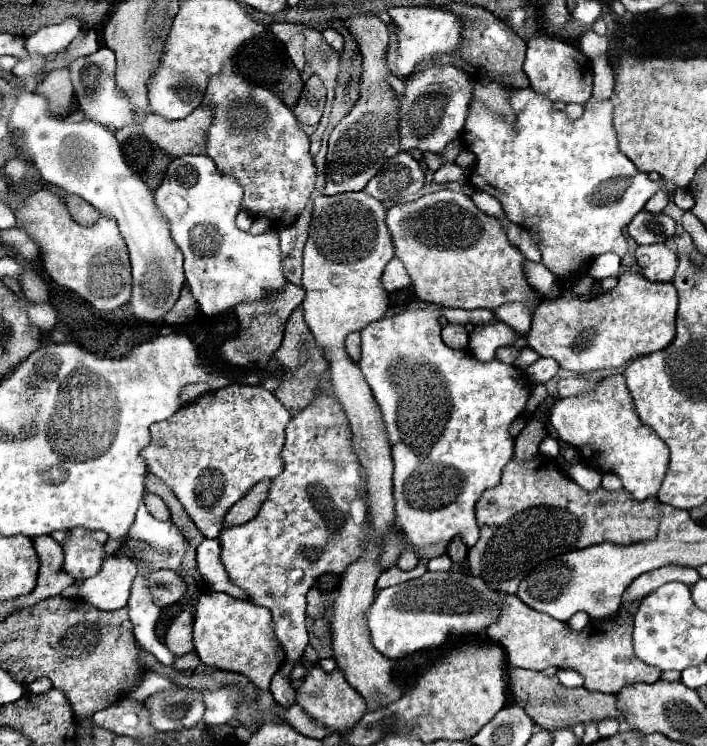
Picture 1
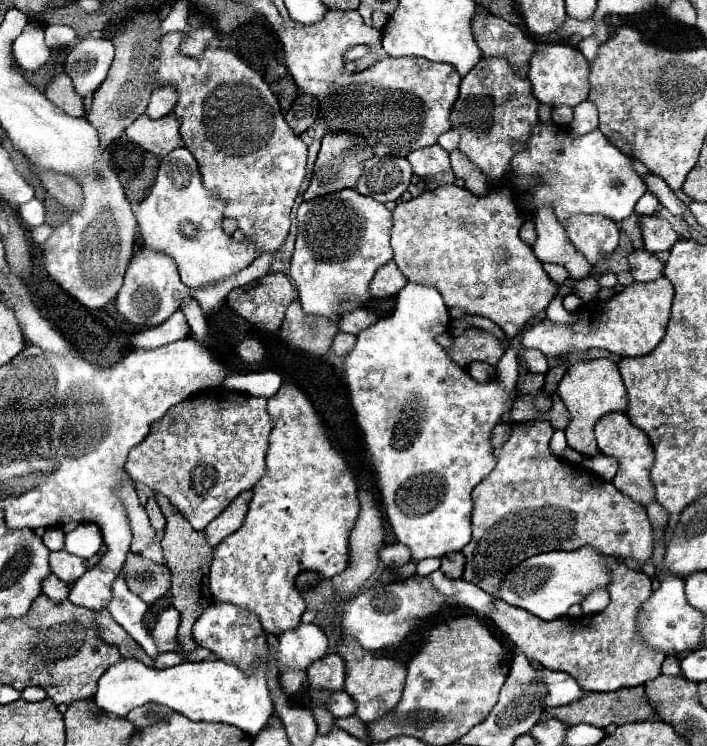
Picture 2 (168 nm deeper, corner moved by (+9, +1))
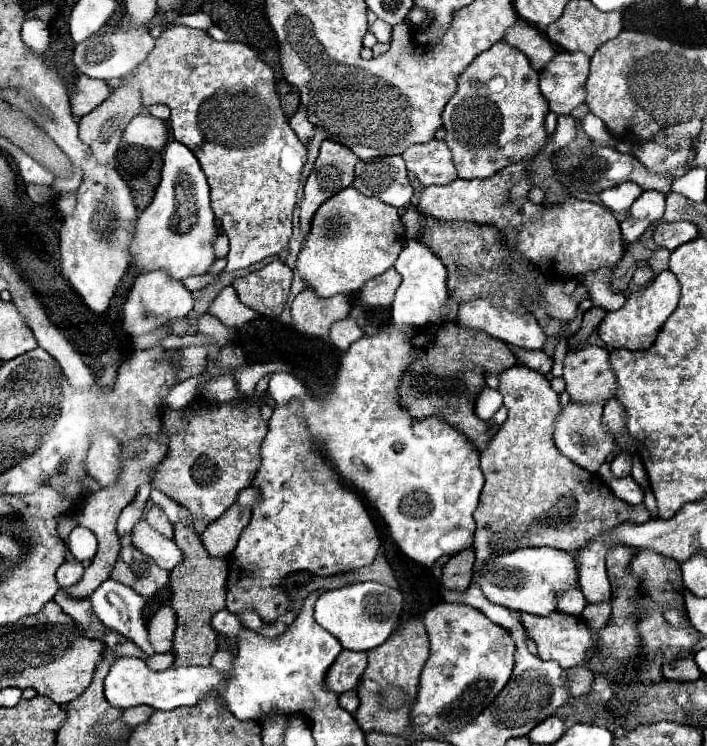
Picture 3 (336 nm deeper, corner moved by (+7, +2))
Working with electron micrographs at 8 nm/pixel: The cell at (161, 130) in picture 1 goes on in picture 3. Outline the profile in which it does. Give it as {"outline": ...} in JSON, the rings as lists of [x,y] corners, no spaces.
{"outline":[[[148,112],[138,114],[124,130],[122,140],[126,144],[142,146],[142,148],[152,148],[152,150],[164,150],[170,134],[166,128],[166,122],[150,116]]]}

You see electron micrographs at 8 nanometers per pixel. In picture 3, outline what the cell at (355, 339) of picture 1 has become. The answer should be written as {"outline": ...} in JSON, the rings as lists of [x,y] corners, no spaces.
{"outline":[[[344,318],[344,320],[336,322],[330,330],[330,338],[332,338],[334,346],[342,352],[346,352],[348,346],[362,336],[364,336],[364,332],[358,328],[358,324],[352,318]]]}

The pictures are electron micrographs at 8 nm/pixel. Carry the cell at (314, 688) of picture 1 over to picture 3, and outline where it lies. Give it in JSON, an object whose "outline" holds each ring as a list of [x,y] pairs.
{"outline":[[[350,690],[350,692],[346,692],[346,694],[340,696],[340,706],[342,706],[346,712],[350,712],[350,714],[356,712],[358,704],[360,704],[360,702],[358,702],[358,696],[356,696],[354,690]]]}

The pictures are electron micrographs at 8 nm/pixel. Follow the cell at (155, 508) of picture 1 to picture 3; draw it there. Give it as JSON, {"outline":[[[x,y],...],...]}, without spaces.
{"outline":[[[152,506],[152,508],[148,510],[148,514],[146,514],[146,522],[148,522],[154,530],[158,530],[160,534],[164,534],[166,538],[172,538],[172,534],[174,534],[172,524],[170,524],[168,516],[164,514],[164,510],[162,510],[160,506]]]}

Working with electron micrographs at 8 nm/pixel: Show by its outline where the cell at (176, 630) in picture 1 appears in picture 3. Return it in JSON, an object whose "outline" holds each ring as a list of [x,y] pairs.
{"outline":[[[162,606],[148,624],[150,642],[156,652],[172,652],[174,630],[176,630],[176,614],[170,606]]]}

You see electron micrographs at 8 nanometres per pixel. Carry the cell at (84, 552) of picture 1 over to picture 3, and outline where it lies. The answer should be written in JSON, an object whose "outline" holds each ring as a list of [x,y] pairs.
{"outline":[[[66,560],[58,570],[56,570],[56,578],[58,578],[58,584],[60,584],[60,588],[70,588],[70,586],[74,586],[80,578],[82,578],[82,574],[84,574],[84,566],[82,566],[82,562],[78,562],[78,560]]]}

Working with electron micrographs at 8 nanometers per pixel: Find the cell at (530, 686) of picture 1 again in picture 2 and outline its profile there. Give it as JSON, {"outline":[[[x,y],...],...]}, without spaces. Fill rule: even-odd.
{"outline":[[[644,685],[638,687],[622,687],[616,691],[608,691],[608,693],[586,693],[582,699],[578,699],[576,703],[564,705],[564,707],[556,707],[552,711],[548,711],[552,717],[560,719],[562,723],[566,723],[568,727],[578,725],[578,723],[588,723],[594,727],[608,727],[610,723],[614,725],[626,725],[626,723],[636,723],[636,721],[648,721],[654,717],[654,709],[646,697],[646,689]],[[640,695],[642,695],[642,707],[640,707]]]}

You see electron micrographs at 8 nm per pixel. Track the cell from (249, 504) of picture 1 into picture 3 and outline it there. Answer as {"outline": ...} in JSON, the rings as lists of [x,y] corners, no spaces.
{"outline":[[[232,504],[226,510],[226,514],[208,524],[208,528],[202,532],[200,538],[204,548],[214,556],[228,558],[230,552],[236,548],[240,532],[246,528],[248,522],[250,522],[250,510],[242,510],[242,506]]]}

